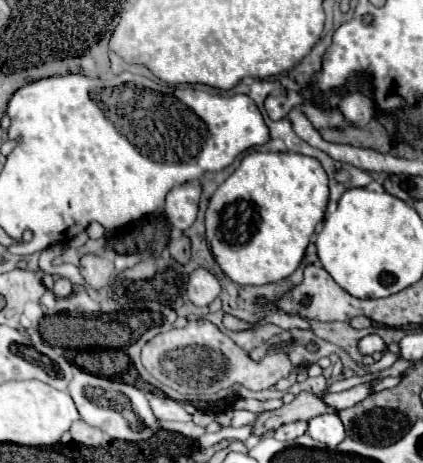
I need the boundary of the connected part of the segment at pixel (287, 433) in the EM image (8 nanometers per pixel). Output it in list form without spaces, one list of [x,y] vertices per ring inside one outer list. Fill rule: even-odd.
[[[298,421],[279,427],[279,429],[275,431],[275,437],[277,437],[277,439],[287,439],[287,442],[289,442],[302,436],[306,431],[307,422]]]

